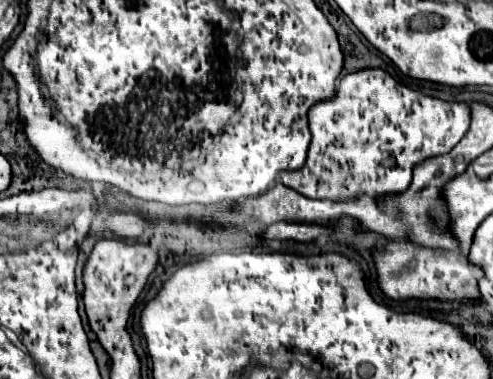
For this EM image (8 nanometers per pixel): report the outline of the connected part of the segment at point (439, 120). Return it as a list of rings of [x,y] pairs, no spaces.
[[[363,68],[341,78],[337,92],[329,100],[321,100],[309,110],[311,146],[303,168],[281,172],[281,182],[303,194],[305,198],[321,198],[333,202],[357,200],[357,196],[389,196],[389,192],[405,192],[413,178],[413,164],[421,160],[443,156],[457,146],[457,140],[469,130],[469,104],[445,102],[425,96],[401,82],[381,68]]]

